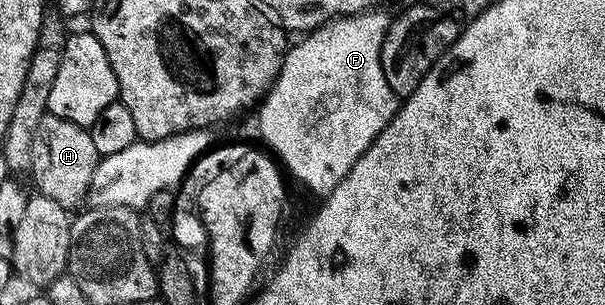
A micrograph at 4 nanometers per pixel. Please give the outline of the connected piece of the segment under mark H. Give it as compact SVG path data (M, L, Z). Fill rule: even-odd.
M45 115L41 122L37 122L37 131L33 134L29 177L35 183L34 191L45 198L53 198L57 206L68 210L78 209L78 204L82 205L86 199L87 190L93 180L93 170L97 170L100 159L88 129L65 118Z

